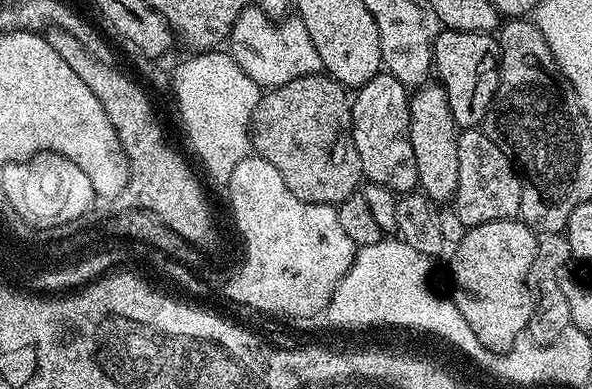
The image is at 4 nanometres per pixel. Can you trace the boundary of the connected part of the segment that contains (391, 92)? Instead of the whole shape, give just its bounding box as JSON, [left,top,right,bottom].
[350,72,418,195]

